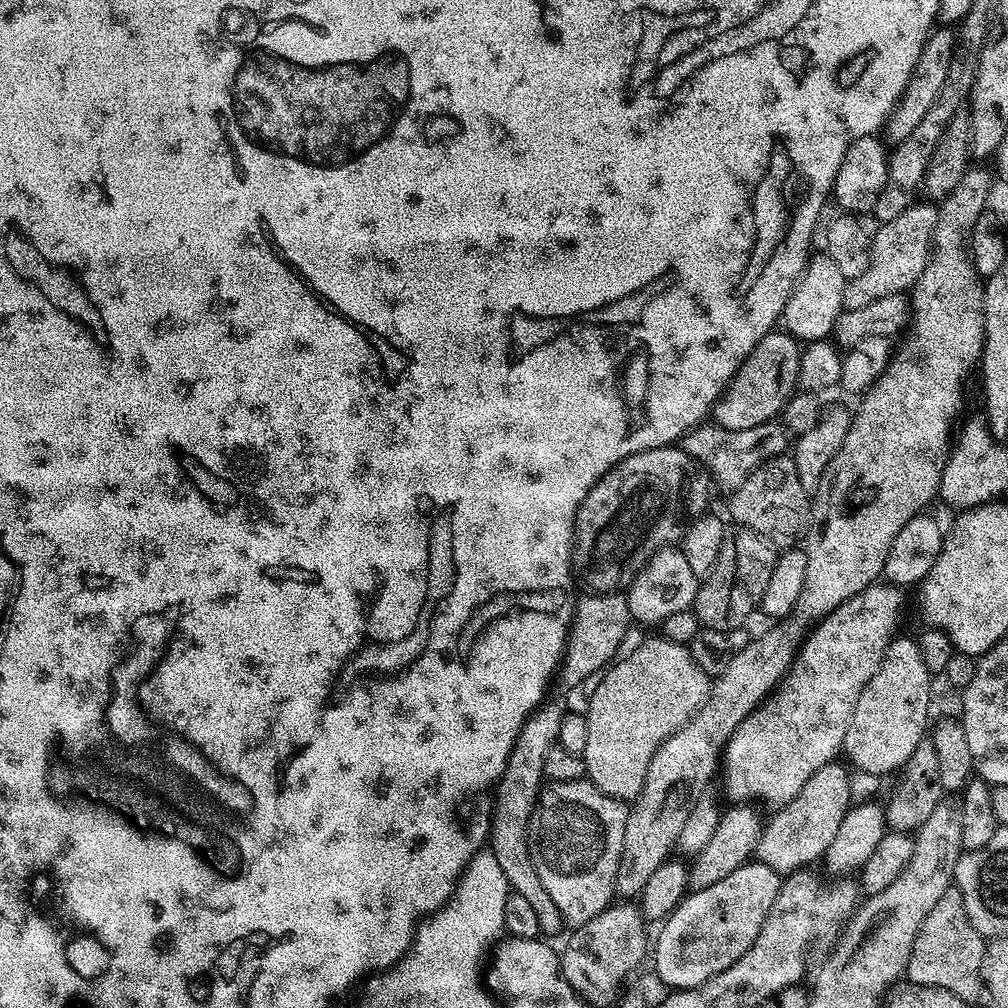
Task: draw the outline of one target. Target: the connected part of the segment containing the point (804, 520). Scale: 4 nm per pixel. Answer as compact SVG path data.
M791 455L775 456L759 464L746 478L746 482L742 482L742 486L738 486L738 490L731 493L730 500L735 523L741 528L754 530L777 549L787 550L793 547L799 541L796 539L799 536L801 539L807 533L810 523L810 494L802 490L802 481L798 478L798 466L794 466Z

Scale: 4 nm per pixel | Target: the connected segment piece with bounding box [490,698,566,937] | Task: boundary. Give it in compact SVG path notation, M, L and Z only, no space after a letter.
M548 698L524 719L524 725L510 750L504 772L496 782L492 802L490 851L494 858L498 858L502 874L506 874L509 889L522 894L522 898L527 898L530 906L534 906L534 911L538 914L538 926L545 937L554 935L559 928L563 929L565 923L558 906L554 906L554 898L546 894L546 886L542 886L538 870L534 870L534 862L528 849L528 823L532 817L532 807L536 805L536 797L540 794L542 781L545 779L546 750L553 748L558 741L559 727L562 726L565 711L565 705L562 706L558 701Z

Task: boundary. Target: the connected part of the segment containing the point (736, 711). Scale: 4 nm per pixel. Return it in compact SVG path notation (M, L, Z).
M786 616L775 621L773 628L768 628L757 640L752 640L749 644L744 644L733 651L730 658L730 666L722 670L722 674L711 681L708 699L703 706L696 711L682 727L650 758L650 770L646 770L646 782L642 782L642 790L631 801L628 817L626 818L626 838L622 838L622 858L618 862L618 874L614 892L620 898L639 897L642 886L646 886L646 881L654 875L654 870L658 866L665 864L673 855L674 849L680 843L682 826L686 826L686 818L694 810L694 806L705 799L708 783L712 780L712 775L717 775L722 764L724 748L728 745L728 739L738 730L741 722L747 718L755 708L759 708L769 696L772 695L777 684L784 679L800 651L800 645L808 639L808 633L812 631L814 625L809 620L798 622Z

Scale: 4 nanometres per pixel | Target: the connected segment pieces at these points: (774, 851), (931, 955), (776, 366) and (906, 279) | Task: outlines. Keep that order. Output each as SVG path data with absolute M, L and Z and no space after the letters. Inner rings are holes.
M833 762L824 766L822 770L818 770L817 774L814 774L814 777L806 782L799 794L790 803L781 805L775 811L777 813L771 818L770 822L767 821L763 825L754 853L757 863L768 866L781 876L788 876L807 867L808 863L814 860L819 861L823 857L830 843L834 842L842 818L852 806L853 801L849 769L845 765L842 765L842 767L839 764Z
M955 886L948 888L942 898L926 914L926 922L922 922L922 930L918 930L918 938L914 938L914 950L910 950L907 979L913 984L922 986L938 986L942 990L950 990L950 994L958 994L965 1005L972 1006L979 996L985 995L982 962L986 947L985 937L970 926L970 918L966 914L966 902L962 902L962 894Z
M783 330L766 333L762 342L750 350L734 378L717 398L710 413L711 423L726 430L750 430L754 426L773 423L797 391L801 351L801 345L790 333Z
M913 203L912 207L902 214L898 214L898 218L880 224L877 227L877 232L873 231L871 233L872 249L868 252L870 254L870 266L866 266L866 270L862 270L862 274L858 274L858 278L847 281L843 285L842 304L844 308L866 306L869 302L875 302L878 298L886 298L886 294L907 293L915 284L922 274L922 270L928 265L928 257L932 250L932 234L936 225L936 208L931 203L923 203Z

